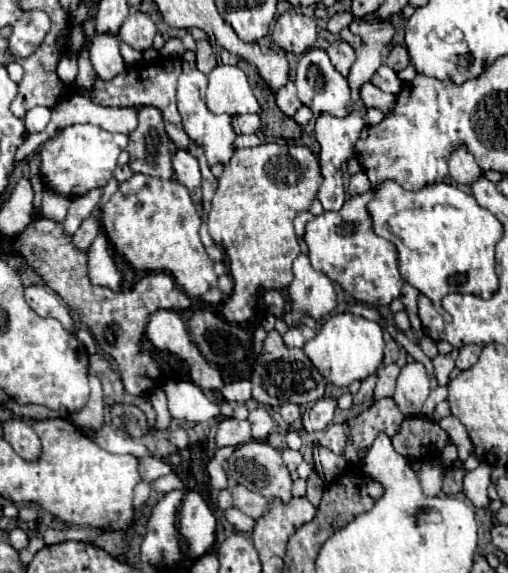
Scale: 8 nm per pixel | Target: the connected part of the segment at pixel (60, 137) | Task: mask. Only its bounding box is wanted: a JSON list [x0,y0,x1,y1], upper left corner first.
[39,123,127,199]

